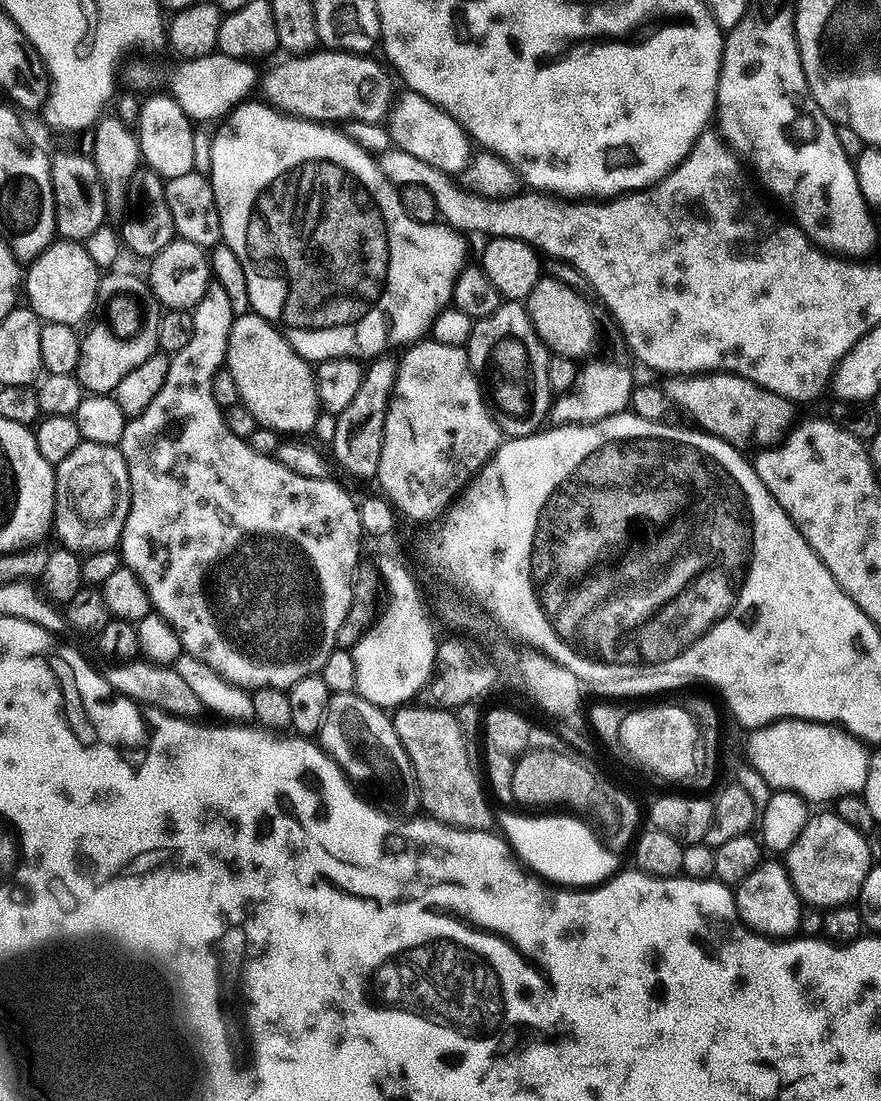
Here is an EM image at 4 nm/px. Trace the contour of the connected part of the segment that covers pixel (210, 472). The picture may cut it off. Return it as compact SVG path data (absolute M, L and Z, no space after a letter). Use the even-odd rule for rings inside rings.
M209 283L206 294L202 294L202 298L197 302L195 308L191 309L191 313L194 334L190 334L190 342L187 346L183 350L178 350L169 359L166 382L162 386L162 390L158 390L158 398L154 398L154 402L150 402L150 406L146 406L143 414L131 417L124 425L124 433L118 447L126 462L132 497L130 498L126 526L120 535L118 551L122 557L123 567L138 574L142 586L146 586L146 594L150 598L155 615L161 616L172 627L174 634L178 634L181 649L210 666L211 670L224 677L229 684L236 684L236 672L240 672L240 664L244 664L244 660L236 660L236 656L232 656L232 652L228 652L228 648L224 648L224 644L220 644L220 636L216 636L216 628L212 628L212 616L208 616L208 608L204 608L204 596L200 596L200 572L204 572L204 568L208 568L208 560L216 560L216 556L220 556L220 552L224 552L224 548L232 548L232 544L236 544L236 540L240 540L240 532L244 532L244 528L264 528L264 532L284 532L284 536L296 536L296 540L300 540L300 544L304 544L304 548L308 548L308 556L312 556L312 560L316 560L316 568L320 568L320 580L324 580L324 620L328 620L328 644L336 644L336 631L338 626L342 626L342 622L352 605L354 595L352 575L355 574L356 563L360 560L360 540L362 541L360 509L357 501L355 499L352 501L351 494L342 485L335 484L334 479L320 480L296 474L272 456L263 456L255 452L248 445L247 440L238 438L238 434L230 434L230 426L226 426L224 413L218 406L218 402L214 402L214 394L212 393L214 374L226 364L230 330L234 319L230 310L230 298L226 295L226 290L222 288L220 283Z

